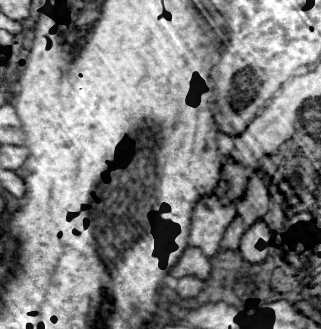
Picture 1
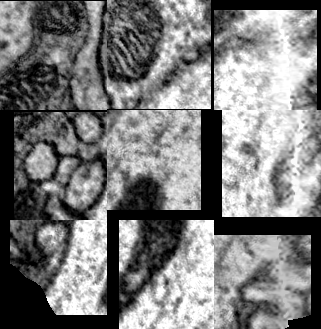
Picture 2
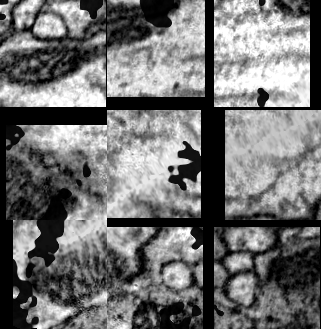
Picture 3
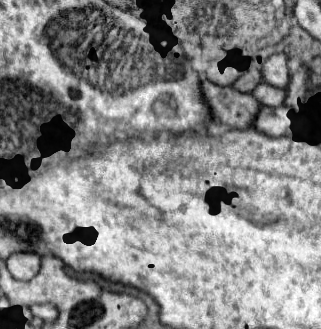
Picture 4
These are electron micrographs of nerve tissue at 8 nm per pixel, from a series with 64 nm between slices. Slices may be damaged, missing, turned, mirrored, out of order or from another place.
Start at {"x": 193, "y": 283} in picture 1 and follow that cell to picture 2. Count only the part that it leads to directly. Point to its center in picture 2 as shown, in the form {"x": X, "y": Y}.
{"x": 50, "y": 237}

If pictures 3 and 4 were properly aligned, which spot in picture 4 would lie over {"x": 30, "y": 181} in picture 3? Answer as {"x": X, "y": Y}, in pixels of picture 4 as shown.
{"x": 22, "y": 132}

